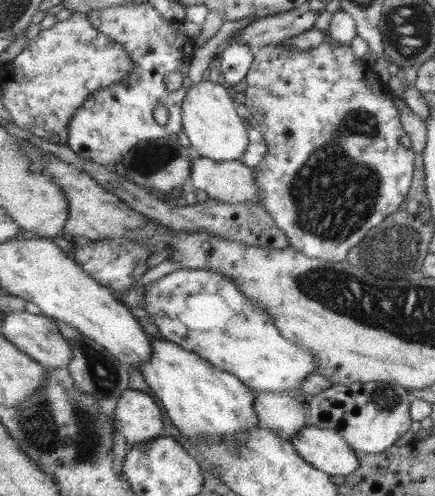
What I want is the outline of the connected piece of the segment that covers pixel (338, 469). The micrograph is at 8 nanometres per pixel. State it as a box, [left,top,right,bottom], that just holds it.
[288,422,359,476]

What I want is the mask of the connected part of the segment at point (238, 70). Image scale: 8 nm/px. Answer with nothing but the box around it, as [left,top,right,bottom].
[218,42,252,86]

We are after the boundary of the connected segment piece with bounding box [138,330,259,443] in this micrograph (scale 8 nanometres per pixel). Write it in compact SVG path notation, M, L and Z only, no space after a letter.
M151 331L154 357L144 362L138 370L146 383L163 403L173 426L182 434L182 439L191 437L208 443L226 436L238 437L249 429L259 427L254 413L253 391L234 374L219 370L202 356L185 350L176 342L158 337Z

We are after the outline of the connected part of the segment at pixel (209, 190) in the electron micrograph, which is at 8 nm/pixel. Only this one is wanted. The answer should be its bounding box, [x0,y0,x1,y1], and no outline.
[191,157,259,205]

